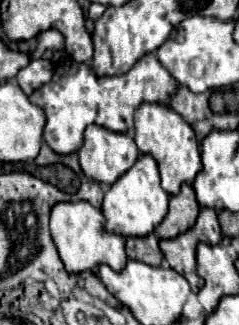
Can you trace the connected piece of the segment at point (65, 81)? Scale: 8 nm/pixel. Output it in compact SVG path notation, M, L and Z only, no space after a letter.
M154 52L142 56L130 72L104 78L94 76L90 64L78 64L68 58L56 66L52 80L30 96L30 102L42 108L46 114L44 142L56 154L72 154L80 150L86 126L98 124L112 132L128 134L132 130L132 114L140 104L170 104L170 98L176 94L176 90L176 78L160 64Z

